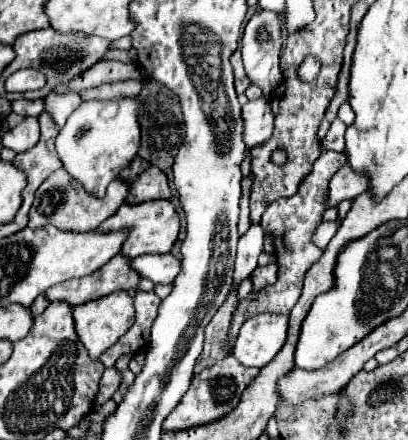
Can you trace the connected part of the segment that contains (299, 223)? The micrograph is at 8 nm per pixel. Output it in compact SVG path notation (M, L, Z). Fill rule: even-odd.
M322 150L320 158L316 160L312 172L304 178L300 184L298 192L292 198L278 198L274 200L262 214L262 228L272 236L274 240L274 256L278 262L278 282L264 288L264 292L256 296L244 298L236 312L234 312L230 326L230 342L234 344L242 324L251 316L262 314L262 312L272 312L272 314L288 314L292 306L298 302L300 290L302 290L302 280L306 270L322 256L322 250L314 244L312 236L314 230L322 224L322 216L328 208L328 182L332 174L346 162L346 156L342 152L330 152Z

